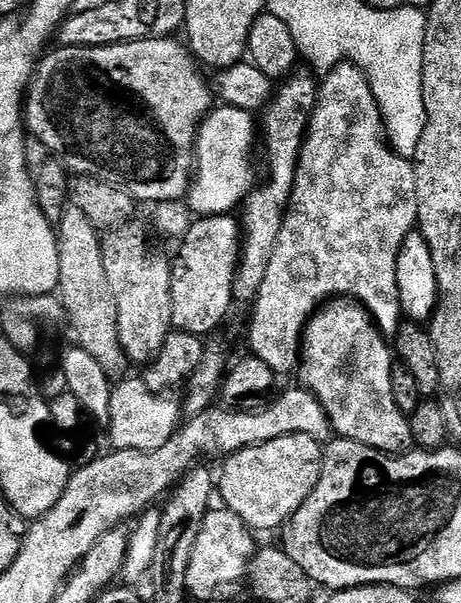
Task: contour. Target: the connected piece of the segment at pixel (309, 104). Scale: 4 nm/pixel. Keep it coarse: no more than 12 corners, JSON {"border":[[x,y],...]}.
{"border":[[289,75],[260,114],[270,182],[240,206],[233,301],[264,284],[318,99]]}

